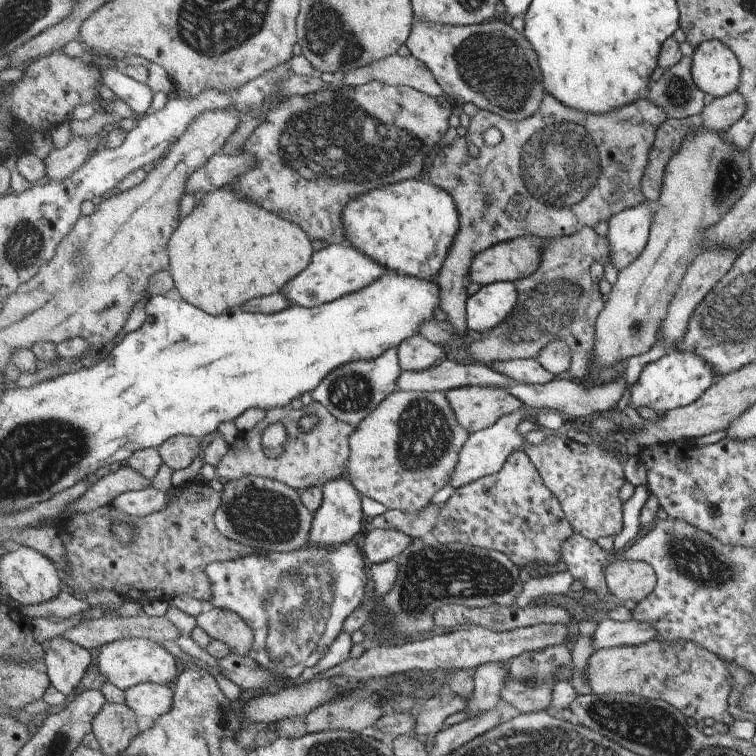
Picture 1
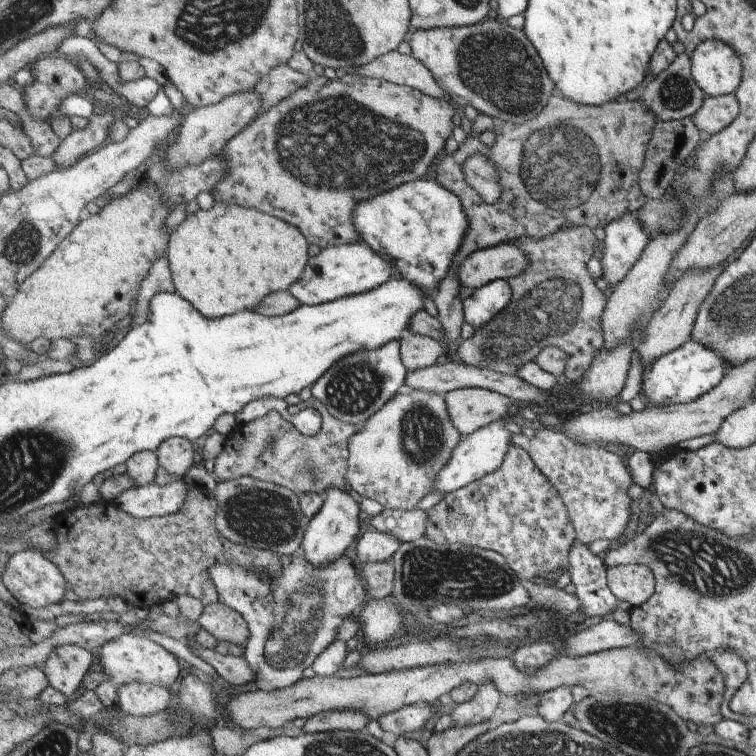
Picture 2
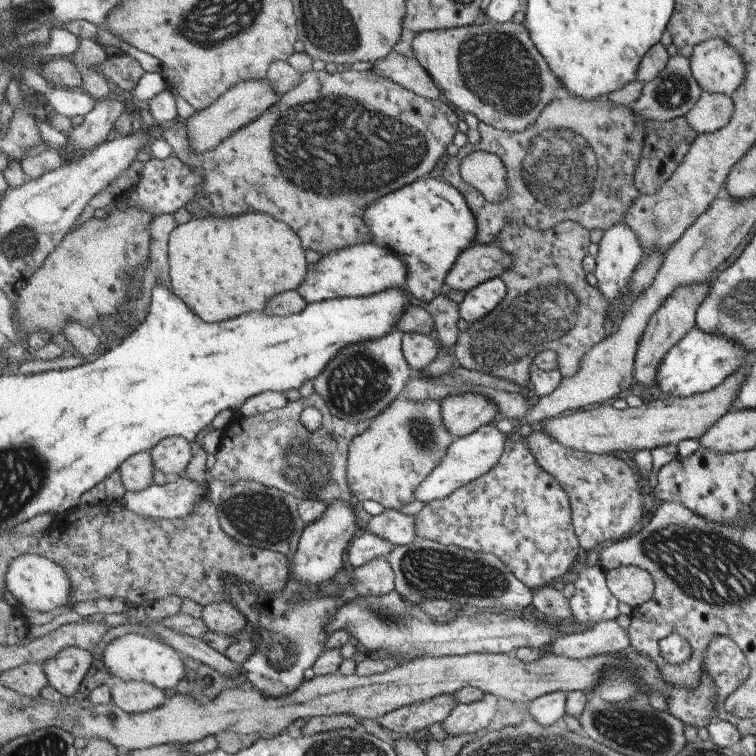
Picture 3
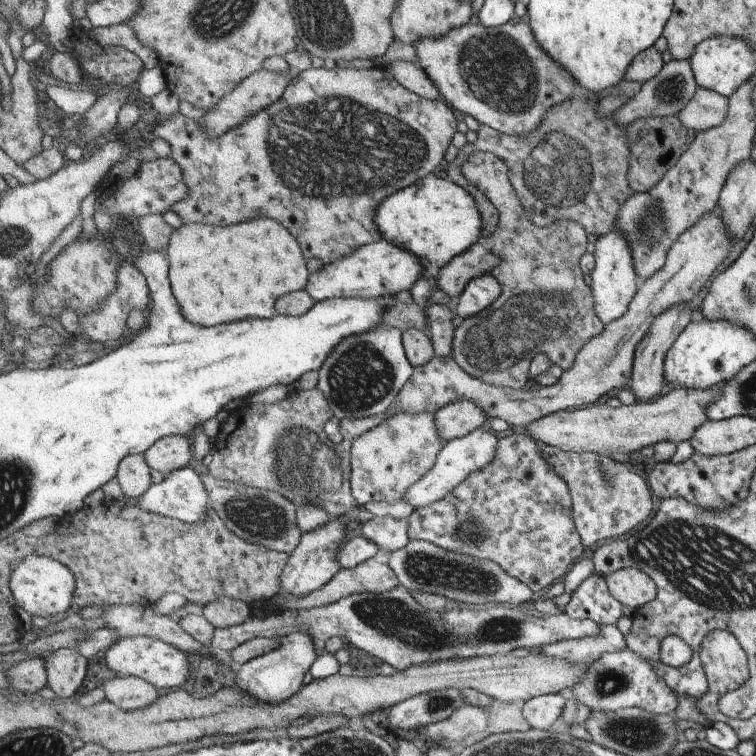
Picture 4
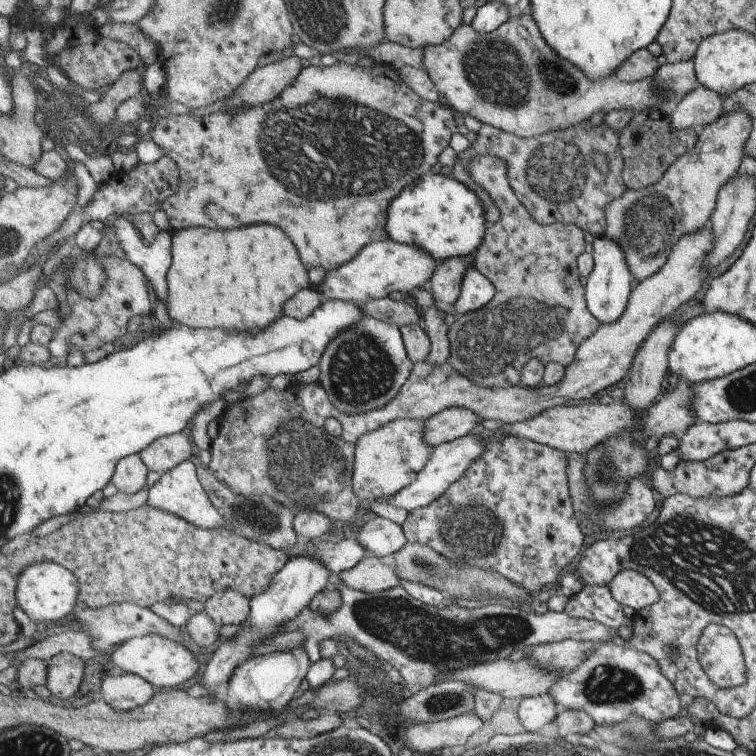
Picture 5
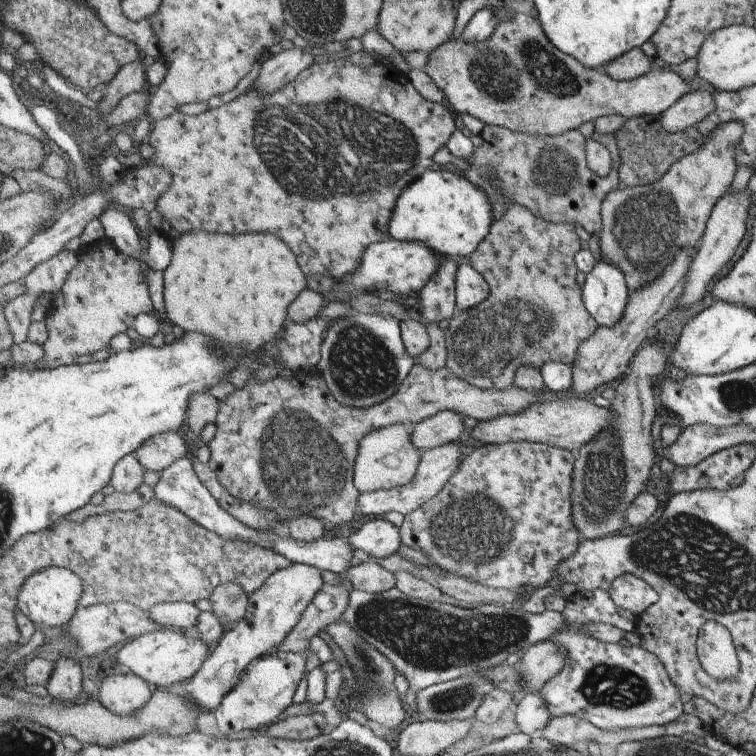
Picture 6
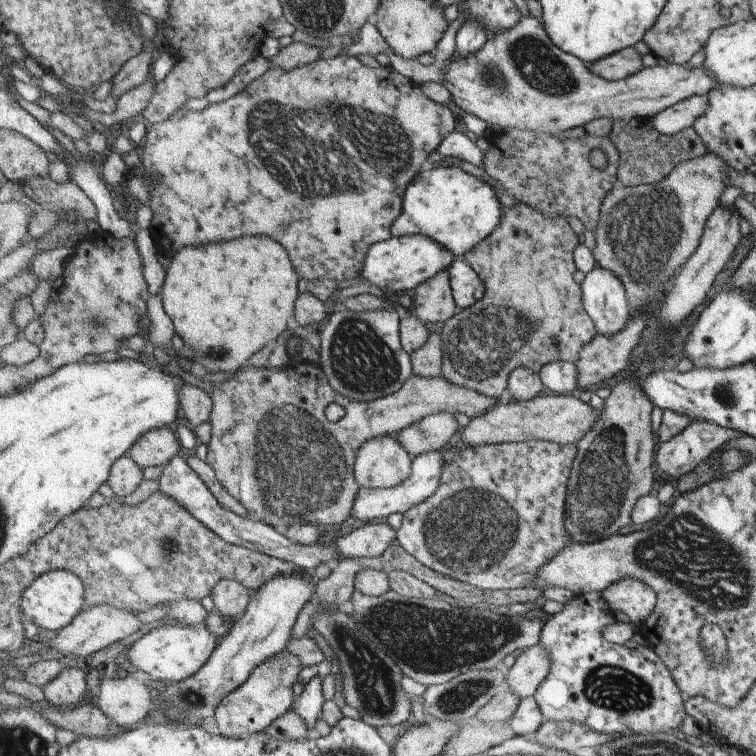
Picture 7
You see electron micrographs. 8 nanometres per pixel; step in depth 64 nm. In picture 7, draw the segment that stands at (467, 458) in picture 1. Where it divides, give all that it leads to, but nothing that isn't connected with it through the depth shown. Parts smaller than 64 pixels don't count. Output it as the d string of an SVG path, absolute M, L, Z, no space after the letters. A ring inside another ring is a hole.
M429 451L415 457L411 475L402 484L387 488L366 488L361 487L358 497L354 501L352 516L357 520L369 523L371 520L387 517L394 513L407 513L411 508L421 505L433 494L436 494L442 481L442 473L447 463L441 457L441 452Z

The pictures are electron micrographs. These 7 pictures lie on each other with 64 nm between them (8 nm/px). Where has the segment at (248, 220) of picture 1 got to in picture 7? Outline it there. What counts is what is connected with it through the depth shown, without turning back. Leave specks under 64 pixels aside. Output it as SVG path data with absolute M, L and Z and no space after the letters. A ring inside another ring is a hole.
M247 236L233 242L179 250L165 268L161 291L167 314L177 328L176 334L192 353L192 360L203 365L208 373L237 373L257 352L294 325L295 310L301 297L300 279L290 255L279 242L265 236Z

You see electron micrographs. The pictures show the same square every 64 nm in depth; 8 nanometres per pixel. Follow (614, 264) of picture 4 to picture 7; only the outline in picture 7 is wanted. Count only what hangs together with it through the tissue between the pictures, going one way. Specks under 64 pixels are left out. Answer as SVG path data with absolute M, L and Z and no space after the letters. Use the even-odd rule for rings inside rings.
M597 266L581 286L583 305L599 334L613 337L629 325L632 311L628 293L613 272Z

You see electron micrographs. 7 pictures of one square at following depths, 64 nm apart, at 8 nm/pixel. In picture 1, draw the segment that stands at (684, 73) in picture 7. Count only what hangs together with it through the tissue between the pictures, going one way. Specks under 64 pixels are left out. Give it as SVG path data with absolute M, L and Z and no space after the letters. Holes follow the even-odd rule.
M502 17L476 25L436 26L414 23L407 44L415 58L422 60L435 74L445 95L459 104L471 102L480 110L489 110L512 121L529 118L545 100L545 76L539 66L535 47Z

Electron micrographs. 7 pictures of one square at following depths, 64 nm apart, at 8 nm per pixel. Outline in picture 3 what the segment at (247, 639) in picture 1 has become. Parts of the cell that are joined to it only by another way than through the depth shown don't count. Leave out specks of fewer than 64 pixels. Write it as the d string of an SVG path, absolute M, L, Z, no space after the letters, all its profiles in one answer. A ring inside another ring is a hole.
M227 601L211 603L204 607L202 619L209 626L209 631L233 638L239 636L248 623L247 616Z

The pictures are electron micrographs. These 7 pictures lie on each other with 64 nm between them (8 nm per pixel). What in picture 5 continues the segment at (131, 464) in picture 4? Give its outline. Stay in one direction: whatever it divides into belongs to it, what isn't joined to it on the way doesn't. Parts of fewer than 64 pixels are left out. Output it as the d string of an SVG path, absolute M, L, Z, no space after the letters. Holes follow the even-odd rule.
M139 453L123 458L117 466L112 484L125 495L139 493L147 487L148 467L143 463Z

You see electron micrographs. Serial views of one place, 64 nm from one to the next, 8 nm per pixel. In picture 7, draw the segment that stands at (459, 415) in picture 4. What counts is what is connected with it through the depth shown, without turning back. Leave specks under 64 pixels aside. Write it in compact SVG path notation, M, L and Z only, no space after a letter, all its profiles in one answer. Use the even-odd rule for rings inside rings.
M449 412L429 415L399 432L399 442L403 442L403 446L415 457L425 452L441 450L456 432L460 432L454 416Z

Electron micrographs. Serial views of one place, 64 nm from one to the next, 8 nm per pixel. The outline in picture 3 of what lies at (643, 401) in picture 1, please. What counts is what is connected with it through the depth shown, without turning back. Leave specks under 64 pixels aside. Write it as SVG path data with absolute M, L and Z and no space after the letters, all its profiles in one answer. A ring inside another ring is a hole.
M694 326L687 332L687 336L663 358L657 372L657 386L655 387L671 398L673 396L693 397L694 394L707 392L715 385L721 385L748 359L751 360L752 356L748 355L738 343L731 342L730 339L719 334L707 334L707 331L699 330L699 327Z

